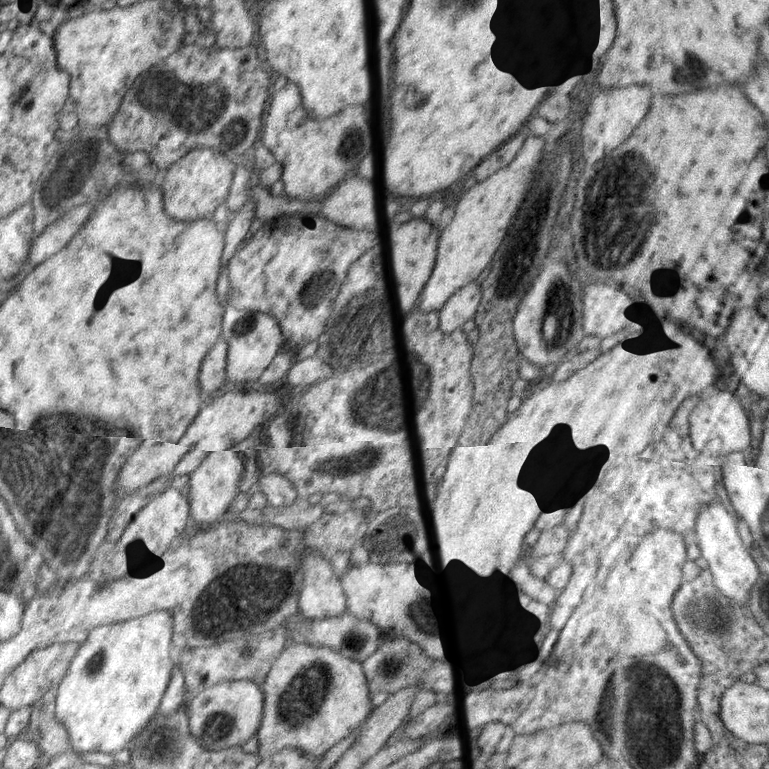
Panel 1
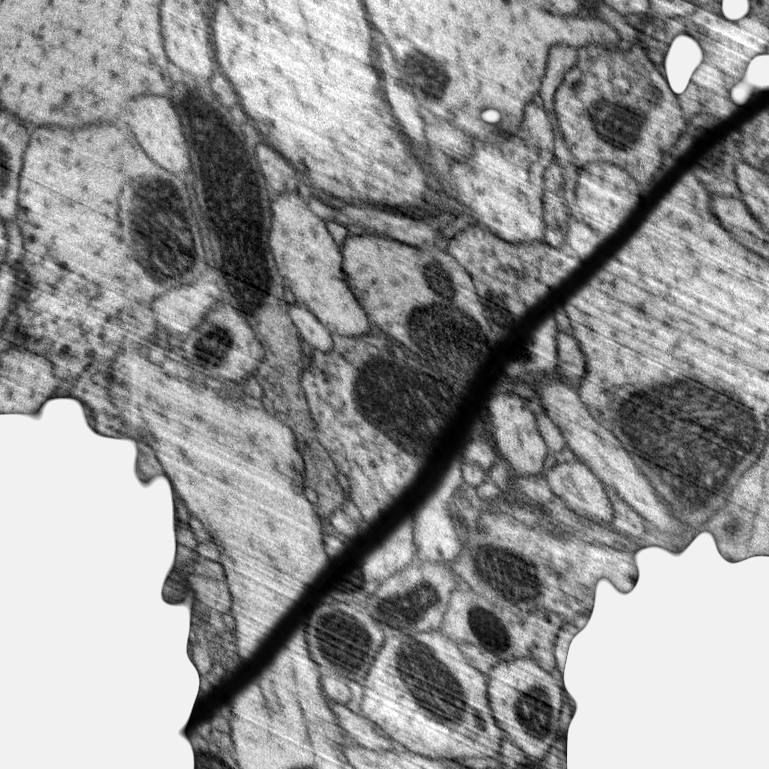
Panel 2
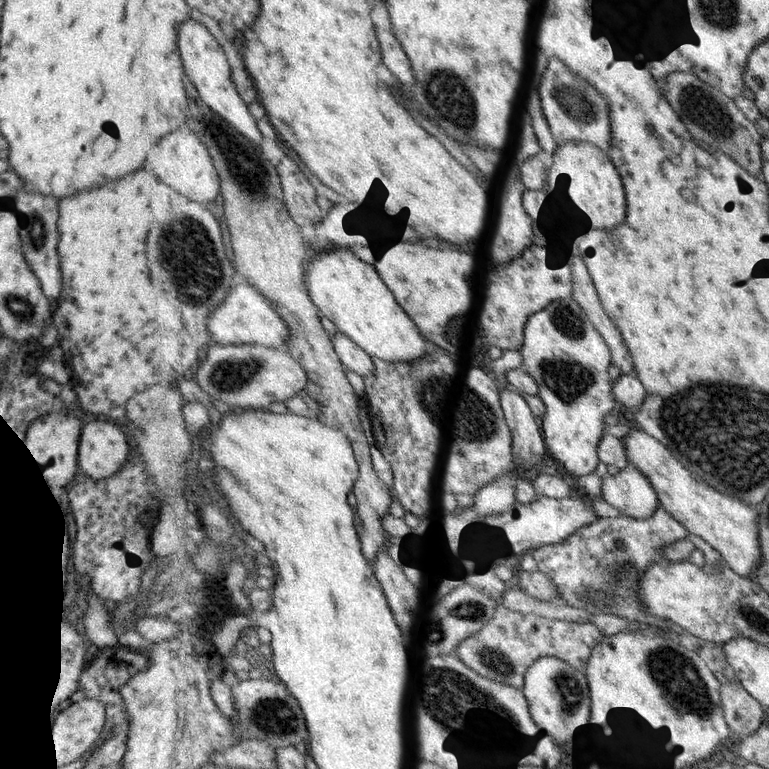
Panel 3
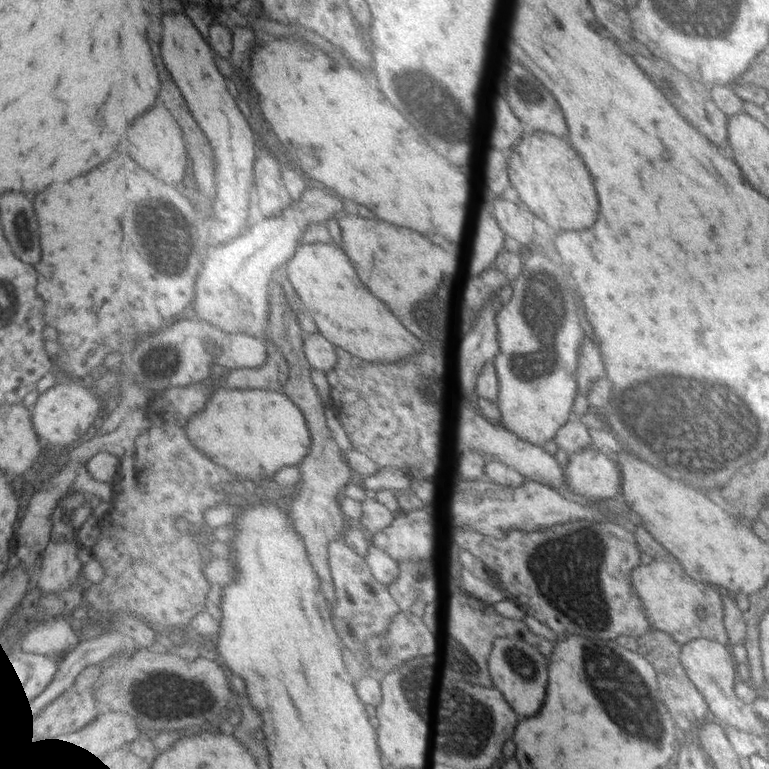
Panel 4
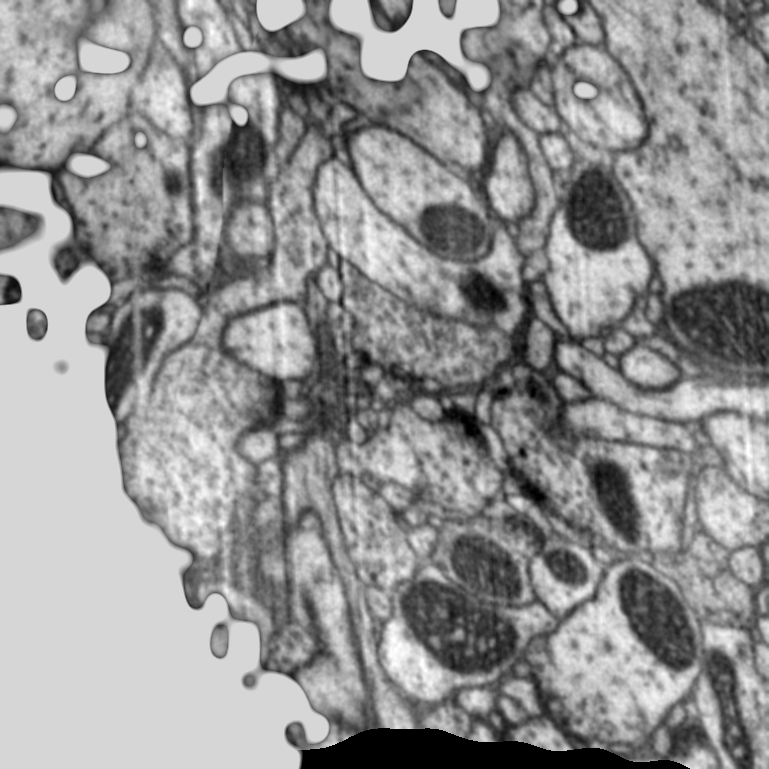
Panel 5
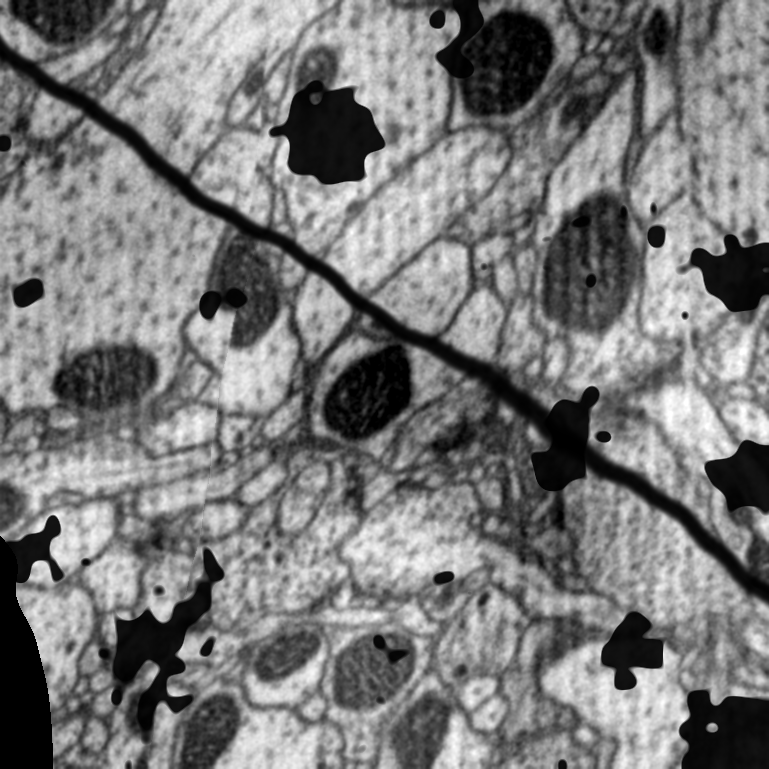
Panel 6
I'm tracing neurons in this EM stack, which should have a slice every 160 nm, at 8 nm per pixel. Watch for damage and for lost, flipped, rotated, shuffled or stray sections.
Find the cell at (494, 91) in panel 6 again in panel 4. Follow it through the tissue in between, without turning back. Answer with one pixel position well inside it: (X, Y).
(327, 10)

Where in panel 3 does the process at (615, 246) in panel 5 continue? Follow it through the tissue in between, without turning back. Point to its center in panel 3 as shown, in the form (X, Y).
(567, 354)

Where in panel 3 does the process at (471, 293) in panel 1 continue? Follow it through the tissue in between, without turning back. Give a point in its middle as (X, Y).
(354, 359)

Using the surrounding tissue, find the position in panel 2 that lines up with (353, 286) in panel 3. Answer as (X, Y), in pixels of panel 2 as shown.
(319, 274)

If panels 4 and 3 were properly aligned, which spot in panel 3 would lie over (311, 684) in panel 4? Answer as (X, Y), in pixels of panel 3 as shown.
(371, 705)

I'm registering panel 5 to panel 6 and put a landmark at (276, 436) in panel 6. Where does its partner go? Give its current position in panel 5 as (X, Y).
(571, 337)

